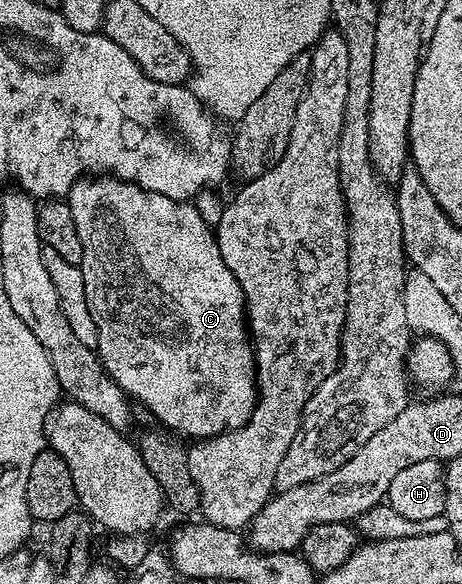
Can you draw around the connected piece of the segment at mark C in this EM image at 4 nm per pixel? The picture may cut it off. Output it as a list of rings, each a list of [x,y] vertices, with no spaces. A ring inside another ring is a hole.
[[[96,175],[91,179],[75,181],[66,200],[74,215],[74,227],[78,227],[78,239],[82,243],[82,263],[79,266],[86,283],[86,303],[90,303],[90,315],[94,315],[98,331],[95,350],[104,370],[120,384],[120,388],[133,402],[141,401],[161,421],[157,422],[173,434],[185,433],[191,439],[203,439],[217,437],[220,433],[228,433],[231,429],[245,425],[254,411],[258,396],[256,359],[252,356],[252,342],[246,324],[244,292],[218,251],[213,226],[207,225],[202,215],[198,215],[195,204],[175,201],[148,189],[139,189],[131,181],[121,181],[119,177],[111,175]]]

